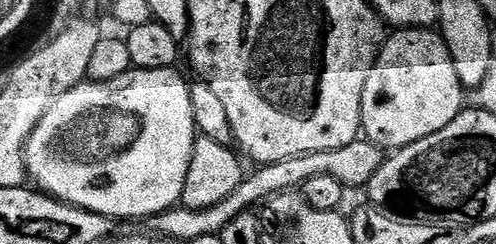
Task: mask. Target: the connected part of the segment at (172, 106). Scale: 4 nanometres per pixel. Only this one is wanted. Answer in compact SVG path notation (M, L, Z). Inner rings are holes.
M131 68L124 76L116 76L116 80L107 82L81 82L76 88L64 92L52 104L32 132L32 136L26 141L26 172L34 178L33 185L51 198L59 198L61 202L68 202L71 206L79 206L82 210L103 214L106 218L143 218L149 220L155 214L163 214L165 210L175 209L181 203L184 192L184 180L188 176L188 164L192 164L192 152L194 143L200 135L198 126L194 123L192 110L192 96L190 95L191 83L185 82L178 75L177 69L173 70L135 70Z

